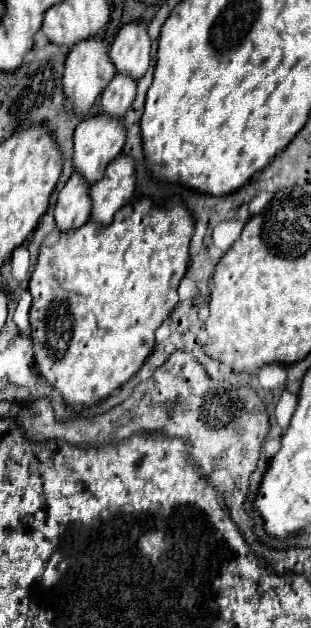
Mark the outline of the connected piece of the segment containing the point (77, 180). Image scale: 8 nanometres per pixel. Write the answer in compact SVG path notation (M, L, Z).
M76 172L58 194L56 204L56 228L60 232L78 230L90 220L90 196L88 184Z

